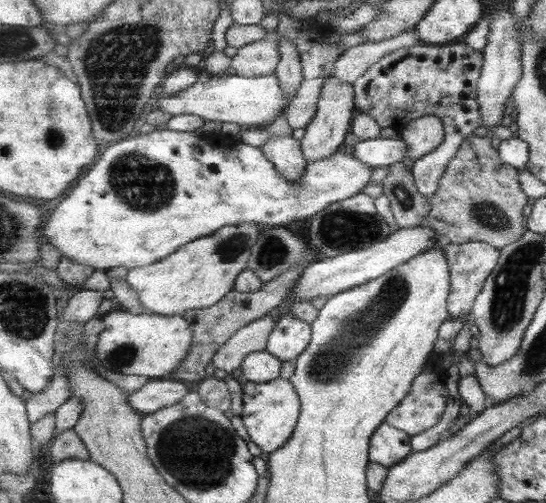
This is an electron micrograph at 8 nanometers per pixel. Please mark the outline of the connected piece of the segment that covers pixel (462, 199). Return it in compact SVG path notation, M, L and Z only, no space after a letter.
M474 134L469 136L448 165L437 195L433 196L429 227L437 229L447 242L456 244L482 241L503 249L519 240L525 233L523 209L529 203L529 197L521 191L517 175L515 167L499 159L491 139Z

